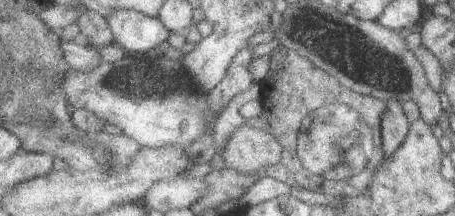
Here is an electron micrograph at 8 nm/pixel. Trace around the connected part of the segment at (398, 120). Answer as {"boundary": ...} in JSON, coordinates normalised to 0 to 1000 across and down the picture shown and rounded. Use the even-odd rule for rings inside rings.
{"boundary":[[[884,463],[853,472],[853,509],[840,537],[842,639],[846,657],[848,722],[866,722],[879,676],[897,648],[903,606],[903,569],[888,519]]]}

